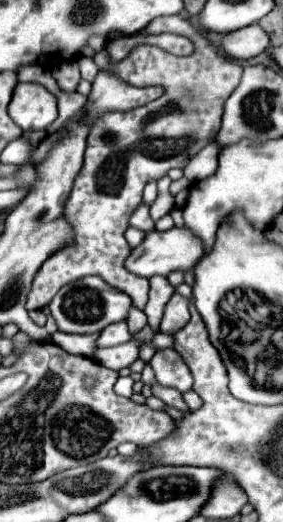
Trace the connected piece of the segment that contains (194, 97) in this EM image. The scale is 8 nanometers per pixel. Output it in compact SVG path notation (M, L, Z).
M181 16L155 18L143 32L183 34L195 42L195 52L181 58L155 46L137 46L131 56L113 68L133 86L163 86L167 92L141 108L105 112L93 122L93 130L87 136L85 162L65 204L65 216L75 228L75 244L55 252L41 266L27 298L27 310L47 306L61 286L85 276L103 278L125 292L135 308L145 308L149 280L125 268L125 260L131 254L131 246L125 240L129 218L143 202L143 188L149 180L163 178L171 168L183 168L201 148L215 140L225 100L241 80L241 64L225 56L199 26Z

